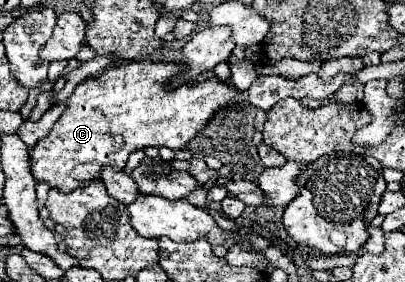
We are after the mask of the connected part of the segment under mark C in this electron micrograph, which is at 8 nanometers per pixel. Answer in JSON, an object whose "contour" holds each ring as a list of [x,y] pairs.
{"contour":[[[133,61],[119,67],[105,69],[97,79],[87,79],[77,85],[75,93],[69,97],[69,107],[53,125],[51,133],[41,139],[31,155],[31,171],[37,181],[47,181],[51,187],[69,193],[93,179],[101,177],[103,167],[113,167],[123,171],[127,157],[145,147],[169,147],[183,149],[191,139],[197,137],[201,129],[213,119],[213,115],[221,109],[239,109],[247,107],[247,99],[241,91],[231,85],[231,81],[221,81],[217,77],[205,81],[193,81],[189,85],[179,85],[177,89],[165,89],[165,81],[177,73],[175,63],[153,63],[153,61]]]}

